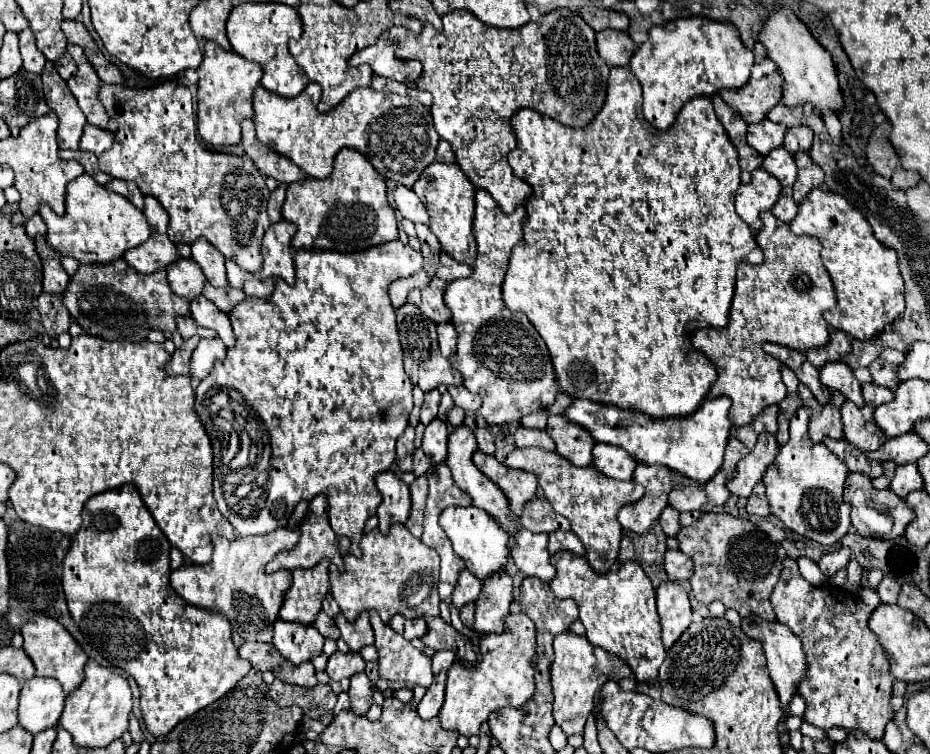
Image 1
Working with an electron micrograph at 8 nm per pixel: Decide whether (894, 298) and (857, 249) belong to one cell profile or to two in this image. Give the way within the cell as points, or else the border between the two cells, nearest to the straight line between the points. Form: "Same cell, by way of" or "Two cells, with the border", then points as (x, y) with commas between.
Same cell, by way of (890, 291)

